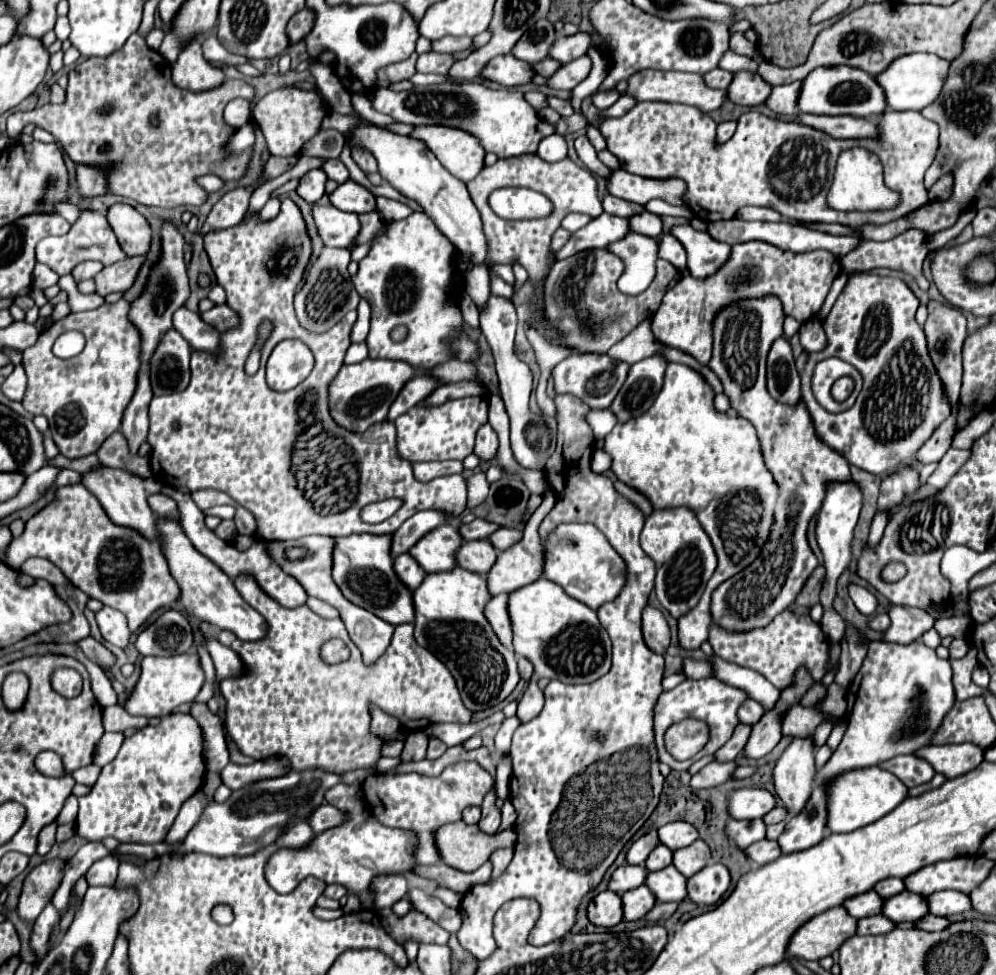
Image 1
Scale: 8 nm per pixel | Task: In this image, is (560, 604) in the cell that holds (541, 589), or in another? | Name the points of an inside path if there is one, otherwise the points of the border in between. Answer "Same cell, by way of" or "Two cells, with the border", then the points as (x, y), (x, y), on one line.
Same cell, by way of (550, 602)

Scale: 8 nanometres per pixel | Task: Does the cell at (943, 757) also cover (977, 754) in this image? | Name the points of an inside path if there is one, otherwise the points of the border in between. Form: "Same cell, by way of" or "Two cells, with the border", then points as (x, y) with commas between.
Same cell, by way of (961, 751)

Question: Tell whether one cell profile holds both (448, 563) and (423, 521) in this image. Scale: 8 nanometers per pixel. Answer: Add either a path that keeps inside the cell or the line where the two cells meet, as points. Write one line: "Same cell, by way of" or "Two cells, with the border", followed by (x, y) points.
Two cells, with the border (408, 553), (408, 550), (422, 536), (425, 536), (431, 529), (437, 528), (440, 524), (445, 524), (449, 521)

